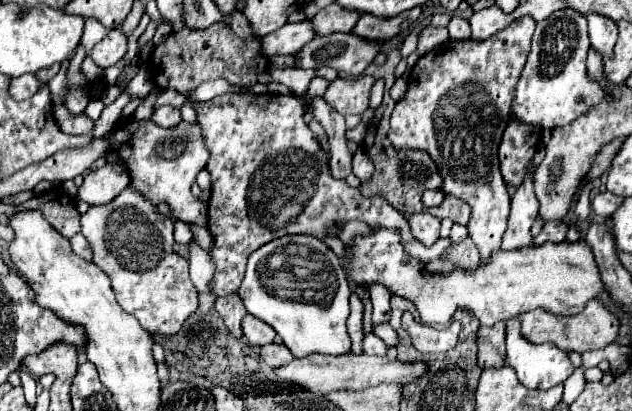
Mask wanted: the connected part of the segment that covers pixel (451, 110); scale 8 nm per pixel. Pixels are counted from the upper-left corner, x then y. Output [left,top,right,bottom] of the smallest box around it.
[389,16,535,262]

